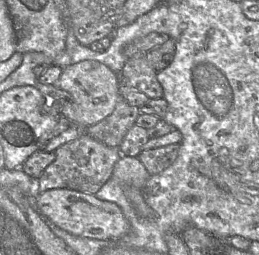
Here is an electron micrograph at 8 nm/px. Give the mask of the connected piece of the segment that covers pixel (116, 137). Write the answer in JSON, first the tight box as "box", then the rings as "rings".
{"box":[84,93,140,148],"rings":[[[119,93],[118,102],[111,115],[84,128],[84,132],[109,147],[119,148],[140,114],[140,109],[130,105]]]}

